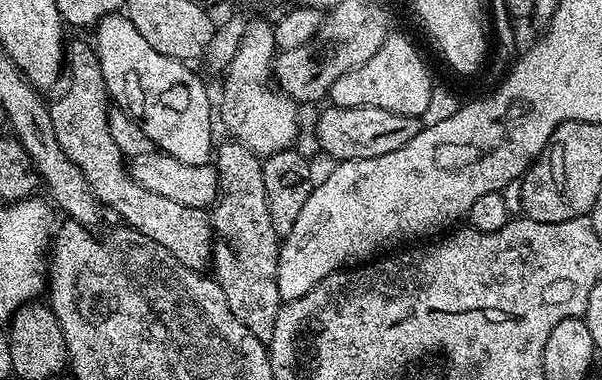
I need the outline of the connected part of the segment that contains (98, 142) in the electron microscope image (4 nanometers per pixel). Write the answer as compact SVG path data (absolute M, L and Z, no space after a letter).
M90 41L75 42L72 46L70 43L65 66L69 73L62 87L63 95L50 103L53 132L57 132L57 144L61 144L61 152L65 152L65 156L69 156L69 160L81 168L85 180L89 180L89 188L94 192L95 199L106 209L108 206L113 213L120 214L122 221L132 230L149 236L149 240L157 240L157 244L173 252L173 256L177 256L185 268L206 271L213 258L213 227L208 211L189 208L185 204L173 204L173 200L166 196L149 192L149 188L141 185L125 169L125 157L117 144L113 144L113 136L109 134L109 93L94 45Z

